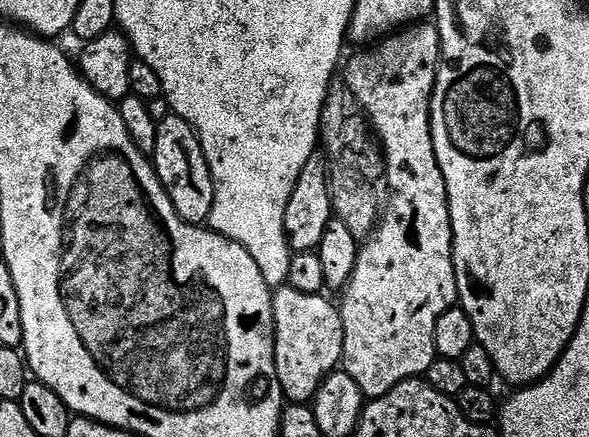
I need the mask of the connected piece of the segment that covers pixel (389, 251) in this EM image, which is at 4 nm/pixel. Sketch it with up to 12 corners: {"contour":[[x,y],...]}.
{"contour":[[437,24],[344,65],[390,188],[340,293],[366,399],[426,374],[459,304],[430,134]]}

